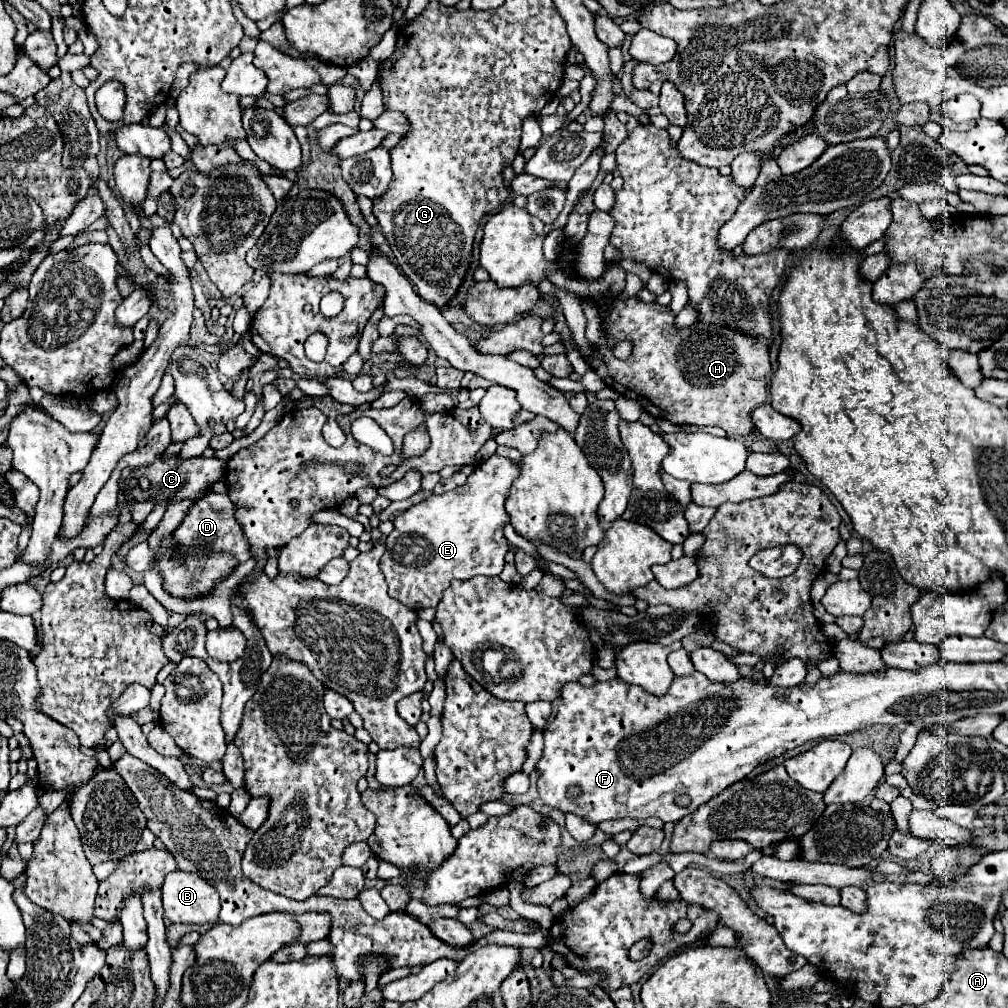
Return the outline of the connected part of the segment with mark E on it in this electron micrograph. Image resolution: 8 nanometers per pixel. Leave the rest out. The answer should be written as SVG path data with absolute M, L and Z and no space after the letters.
M491 455L487 461L475 465L473 473L467 477L467 483L457 491L449 491L443 495L431 495L421 503L415 503L403 515L395 517L393 533L387 537L385 553L381 557L381 571L385 573L389 595L409 609L423 609L423 607L437 607L445 589L453 579L471 579L477 575L499 575L505 567L505 555L511 549L509 541L503 535L505 525L509 523L509 513L505 511L503 503L509 495L511 483L519 477L521 465L507 457Z

